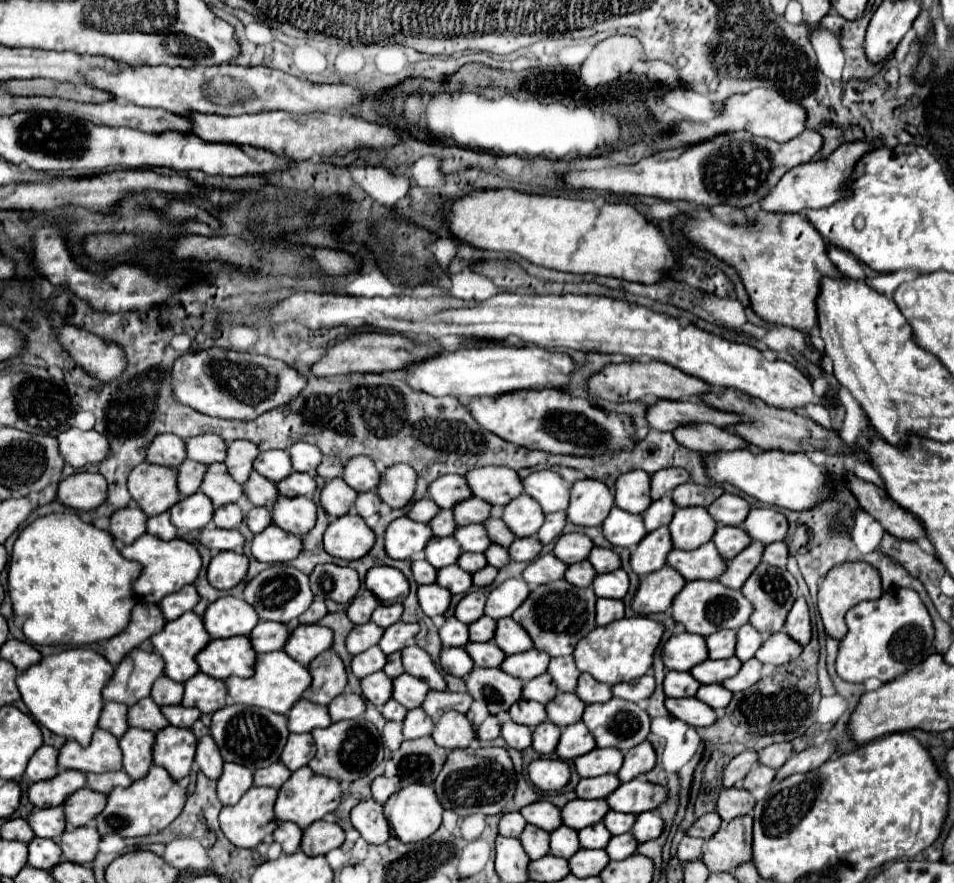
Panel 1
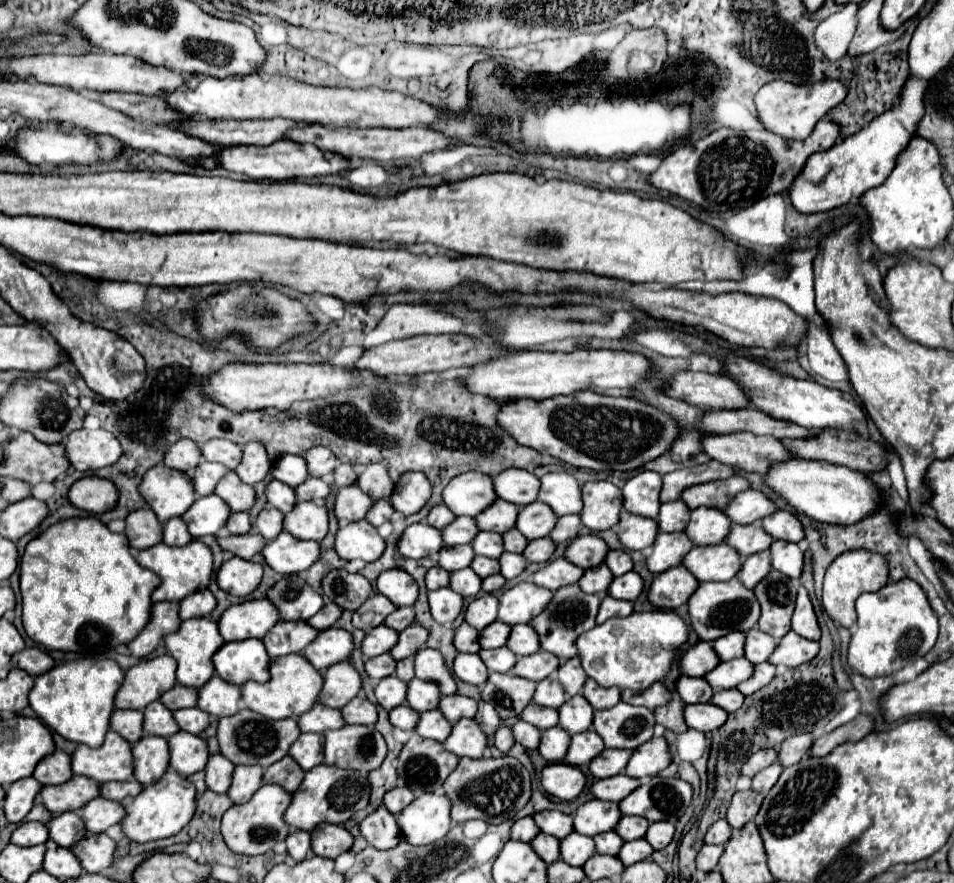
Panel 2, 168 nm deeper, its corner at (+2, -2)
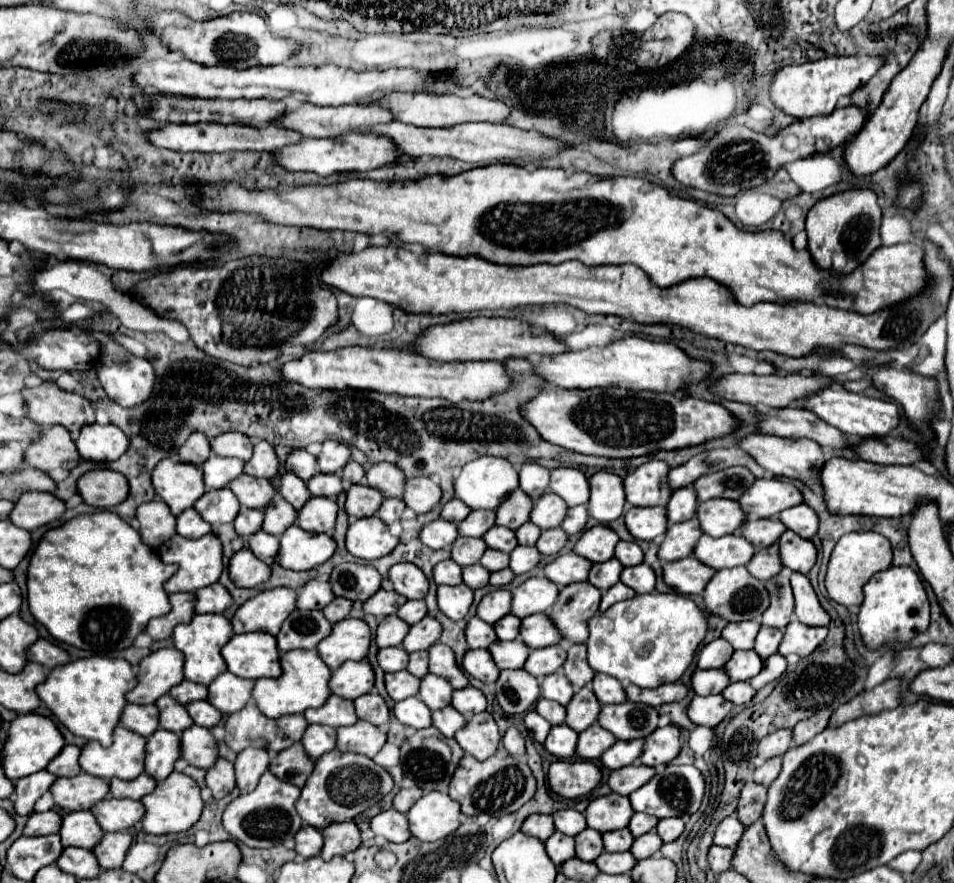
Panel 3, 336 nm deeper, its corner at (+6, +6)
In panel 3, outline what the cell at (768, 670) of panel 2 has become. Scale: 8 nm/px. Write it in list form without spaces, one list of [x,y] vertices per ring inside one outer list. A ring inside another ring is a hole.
[[[773,654],[773,658],[767,658],[767,660],[765,660],[765,666],[761,668],[761,672],[759,672],[755,678],[749,680],[749,684],[751,684],[755,690],[759,690],[759,688],[763,688],[765,684],[769,684],[769,682],[773,682],[775,678],[779,678],[779,676],[785,672],[785,666],[787,666],[785,658],[783,658],[781,654]]]

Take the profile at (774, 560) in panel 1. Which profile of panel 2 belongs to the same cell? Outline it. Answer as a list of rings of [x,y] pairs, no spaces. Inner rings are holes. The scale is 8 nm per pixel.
[[[775,540],[771,546],[771,558],[773,558],[773,568],[783,572],[789,578],[799,578],[803,572],[805,564],[805,554],[797,544]]]

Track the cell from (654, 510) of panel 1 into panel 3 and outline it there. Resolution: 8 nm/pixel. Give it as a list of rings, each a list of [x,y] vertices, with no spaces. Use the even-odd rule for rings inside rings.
[[[691,486],[681,488],[681,490],[673,490],[673,494],[667,502],[669,524],[685,522],[685,520],[693,518],[695,510],[697,510],[697,496],[695,496],[695,490]]]

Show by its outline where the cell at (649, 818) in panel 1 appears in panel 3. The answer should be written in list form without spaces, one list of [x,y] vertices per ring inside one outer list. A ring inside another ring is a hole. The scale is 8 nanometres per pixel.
[[[663,818],[657,822],[655,832],[663,838],[663,842],[673,842],[683,832],[683,826],[681,818]]]

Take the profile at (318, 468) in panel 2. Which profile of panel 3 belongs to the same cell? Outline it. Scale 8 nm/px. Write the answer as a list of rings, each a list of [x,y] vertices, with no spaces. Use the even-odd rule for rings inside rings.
[[[325,440],[317,456],[317,466],[321,472],[337,472],[347,464],[347,460],[349,460],[349,446],[337,440]]]

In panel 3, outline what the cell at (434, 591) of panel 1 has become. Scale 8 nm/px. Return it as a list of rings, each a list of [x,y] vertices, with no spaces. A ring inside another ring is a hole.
[[[465,584],[437,588],[439,610],[451,620],[463,620],[471,602],[473,602],[473,590]]]

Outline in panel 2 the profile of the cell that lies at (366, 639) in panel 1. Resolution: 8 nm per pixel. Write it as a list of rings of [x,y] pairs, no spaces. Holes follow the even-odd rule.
[[[381,624],[377,628],[373,628],[365,640],[363,640],[363,654],[367,658],[373,658],[373,656],[379,656],[379,654],[385,654],[389,652],[395,644],[397,644],[397,638],[399,638],[399,632]]]

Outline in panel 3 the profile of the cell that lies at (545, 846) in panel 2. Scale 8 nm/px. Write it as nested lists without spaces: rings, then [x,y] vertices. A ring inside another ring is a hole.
[[[553,832],[547,840],[545,840],[545,850],[549,854],[549,858],[553,860],[553,864],[563,864],[565,860],[575,856],[575,842],[571,836],[565,836],[561,832]]]

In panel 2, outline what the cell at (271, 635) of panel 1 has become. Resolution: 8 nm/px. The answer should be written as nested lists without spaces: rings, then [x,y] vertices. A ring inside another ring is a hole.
[[[305,620],[279,622],[263,638],[263,644],[271,658],[279,658],[279,656],[301,652],[305,646],[309,646],[317,638],[317,634],[319,630],[309,626]]]

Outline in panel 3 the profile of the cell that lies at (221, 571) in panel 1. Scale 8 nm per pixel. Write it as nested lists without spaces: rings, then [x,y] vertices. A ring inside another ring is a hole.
[[[247,548],[235,552],[229,560],[229,578],[239,588],[253,588],[265,582],[271,574],[271,566],[255,558],[255,554]]]

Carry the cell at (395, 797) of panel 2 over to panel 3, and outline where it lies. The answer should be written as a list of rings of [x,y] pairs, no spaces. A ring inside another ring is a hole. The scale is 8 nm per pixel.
[[[413,786],[413,788],[401,788],[397,794],[395,794],[395,798],[393,798],[393,808],[397,810],[397,812],[407,812],[413,804],[415,804],[415,800],[419,800],[421,798],[421,790],[417,788],[417,786]]]

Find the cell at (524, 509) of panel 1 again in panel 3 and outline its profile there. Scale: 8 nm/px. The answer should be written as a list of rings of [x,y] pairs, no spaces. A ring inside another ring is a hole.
[[[543,494],[539,500],[533,502],[529,520],[541,530],[549,530],[549,528],[557,528],[563,522],[565,512],[567,512],[567,504],[561,502],[557,494]]]

